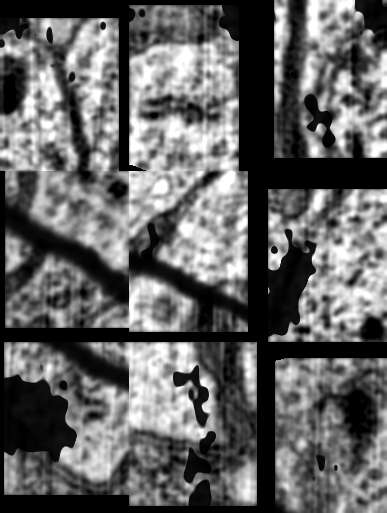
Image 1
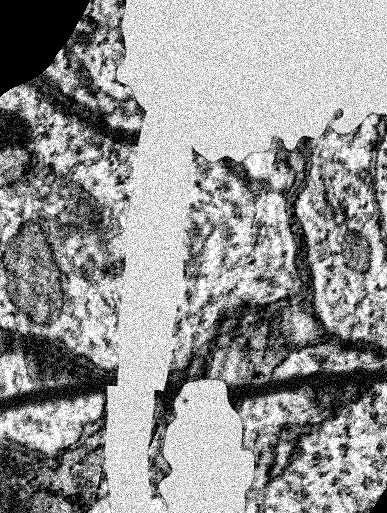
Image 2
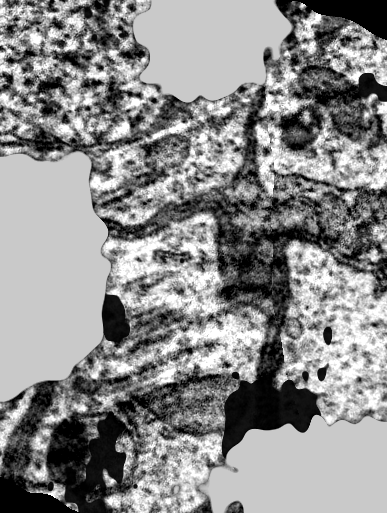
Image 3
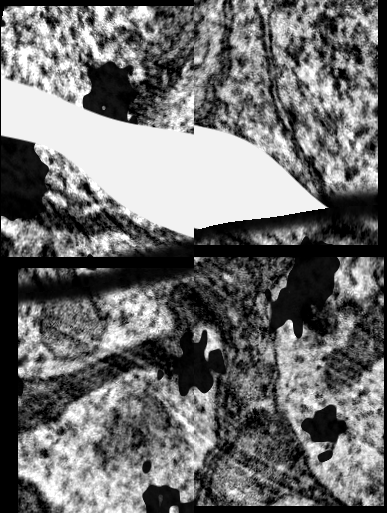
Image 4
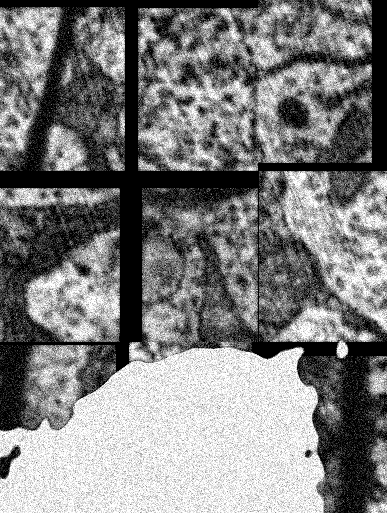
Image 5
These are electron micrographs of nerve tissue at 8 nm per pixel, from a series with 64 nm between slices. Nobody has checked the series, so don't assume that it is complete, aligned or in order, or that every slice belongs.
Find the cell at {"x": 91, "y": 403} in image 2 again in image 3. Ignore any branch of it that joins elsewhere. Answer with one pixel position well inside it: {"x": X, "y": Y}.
{"x": 344, "y": 354}

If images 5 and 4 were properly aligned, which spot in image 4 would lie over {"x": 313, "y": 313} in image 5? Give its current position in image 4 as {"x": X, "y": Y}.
{"x": 285, "y": 498}

